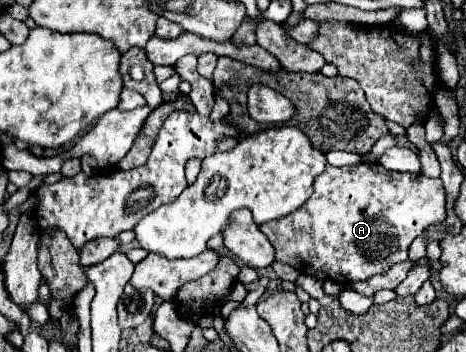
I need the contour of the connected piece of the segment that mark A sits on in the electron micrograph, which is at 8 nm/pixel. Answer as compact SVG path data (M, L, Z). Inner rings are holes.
M359 163L359 165L353 165L353 167L333 167L333 165L327 165L325 171L315 179L315 191L313 195L305 201L305 205L301 205L297 211L289 213L287 217L281 217L277 221L267 221L263 223L259 229L263 231L263 235L269 239L269 243L275 247L275 261L279 263L287 263L291 267L295 267L299 273L307 273L307 275L313 275L321 281L337 281L337 283L351 283L351 281L363 281L363 279L369 279L371 275L377 275L379 271L387 271L387 267L391 267L391 263L399 263L403 259L407 259L407 249L411 245L411 241L421 235L429 225L435 225L435 223L443 223L445 219L445 189L443 189L443 183L441 179L431 179L423 173L419 175L411 175L411 173L395 173L395 171L387 171L385 167L379 167L379 163Z

